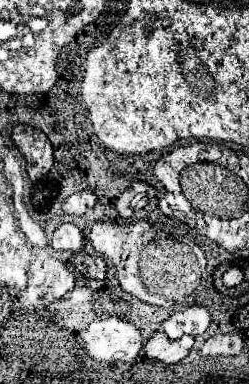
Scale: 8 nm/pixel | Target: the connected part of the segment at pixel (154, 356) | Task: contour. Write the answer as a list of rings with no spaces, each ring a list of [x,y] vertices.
[[[154,332],[152,338],[146,342],[146,346],[142,348],[142,352],[148,360],[158,360],[162,364],[178,364],[190,354],[192,346],[194,346],[192,336],[182,336],[178,340],[166,340],[162,332]]]

